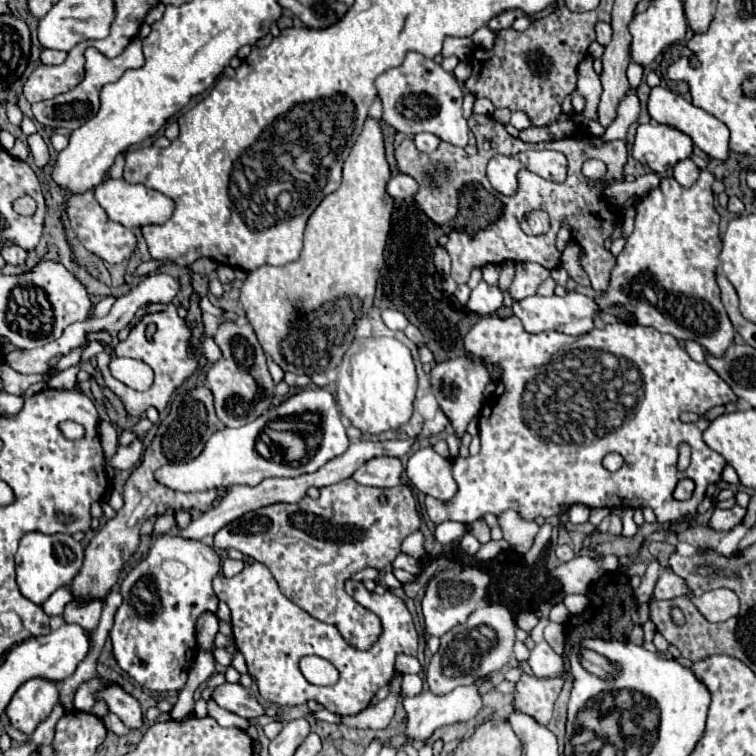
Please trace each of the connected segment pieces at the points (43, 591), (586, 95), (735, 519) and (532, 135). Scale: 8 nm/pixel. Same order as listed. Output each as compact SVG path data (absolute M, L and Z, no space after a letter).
M25 533L19 541L19 551L15 555L17 563L17 583L21 589L21 595L37 605L43 605L53 591L73 581L77 571L83 563L83 547L79 541L75 541L71 535L55 533Z
M587 55L577 67L577 91L585 99L585 107L583 107L581 115L591 119L591 121L597 121L601 81L599 81L599 75L593 71L593 57L591 55Z
M735 505L727 511L715 507L713 513L711 513L711 519L709 519L709 527L715 529L715 531L729 531L735 525L739 525L743 521L743 517L745 517L745 509L739 507L739 505Z
M529 127L519 133L519 139L525 143L541 143L541 141L551 141L553 137L549 135L547 127Z

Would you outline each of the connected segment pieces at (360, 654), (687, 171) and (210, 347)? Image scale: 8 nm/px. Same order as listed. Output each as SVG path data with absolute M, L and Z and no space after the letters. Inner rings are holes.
M247 565L243 571L231 578L226 578L223 574L219 573L213 580L213 589L220 601L225 602L231 609L231 625L232 636L234 642L237 643L237 649L245 655L245 661L247 661L247 669L249 669L249 675L255 679L257 683L257 689L259 689L259 695L271 703L277 703L277 705L294 706L301 705L301 703L307 703L308 700L315 701L327 701L327 709L331 713L339 713L339 715L355 715L355 713L361 713L363 709L367 709L369 701L373 699L373 695L383 687L387 685L393 675L395 675L395 657L399 653L407 653L407 655L417 655L417 641L419 641L419 635L415 631L415 625L413 625L413 619L411 619L411 613L407 611L405 603L395 597L393 593L385 593L385 595L377 595L377 593L371 593L365 589L363 583L359 581L345 581L345 591L359 603L363 605L365 609L369 609L371 613L375 613L381 621L381 635L379 639L367 649L367 651L359 651L355 647L351 647L343 637L341 633L337 631L335 625L329 625L329 623L323 623L323 621L317 621L313 617L309 617L309 613L305 613L303 609L299 609L297 605L293 605L281 591L277 591L277 585L275 585L275 579L271 577L269 569L267 567L253 567ZM305 655L321 655L323 659L327 659L329 663L333 663L339 671L339 681L337 685L333 687L317 687L313 683L309 683L303 673L299 671L299 659L305 657Z
M683 159L673 167L673 177L683 185L691 187L699 179L699 167L691 159Z
M209 335L203 337L203 349L201 349L201 353L211 363L215 363L221 357L221 351L217 351L217 345L213 343L213 337L209 337Z

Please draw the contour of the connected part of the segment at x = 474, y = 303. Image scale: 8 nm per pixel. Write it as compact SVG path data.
M481 281L471 291L471 299L467 303L467 309L485 317L485 315L493 315L501 305L503 305L503 293L499 291L499 287L493 287L493 285L487 285Z

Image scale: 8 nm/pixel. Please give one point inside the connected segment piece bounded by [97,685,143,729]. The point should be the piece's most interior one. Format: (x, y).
(126, 707)

